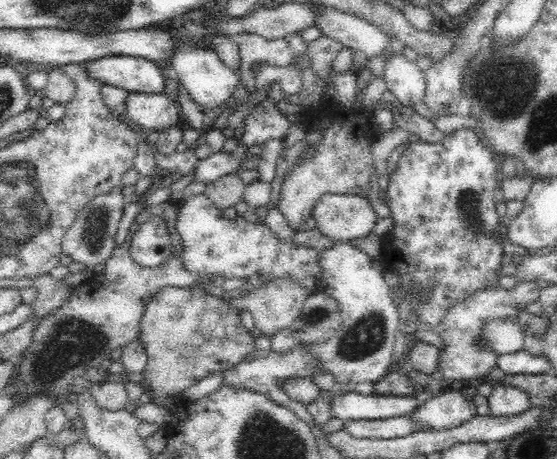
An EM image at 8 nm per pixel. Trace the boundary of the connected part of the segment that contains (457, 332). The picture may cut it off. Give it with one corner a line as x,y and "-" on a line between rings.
519,280
511,291
505,290
499,284
488,287
467,299
459,300
444,316
444,320
433,330
437,331
444,341
446,348
440,357
439,378
444,380
470,380
484,376
491,368
497,365
497,355
485,352
479,344
484,324
491,319
512,317
516,319
520,310
526,309
526,304
538,300
540,289
534,281

